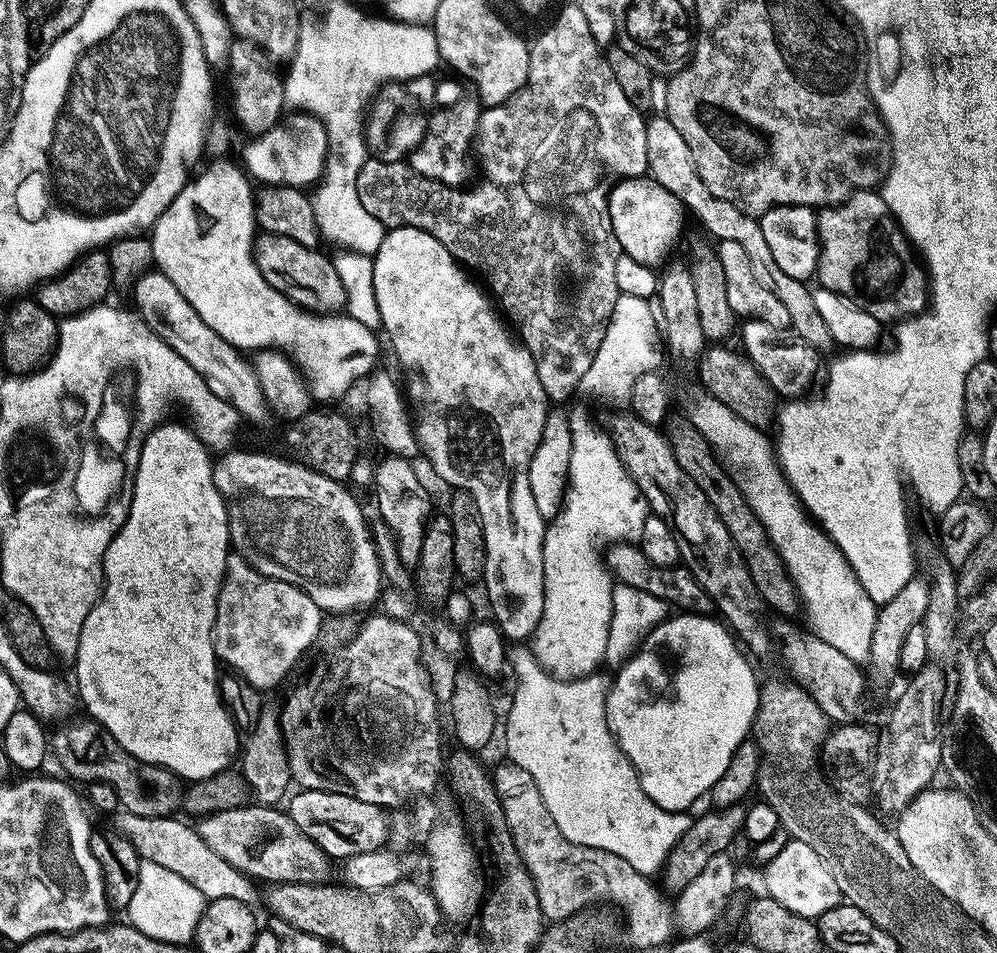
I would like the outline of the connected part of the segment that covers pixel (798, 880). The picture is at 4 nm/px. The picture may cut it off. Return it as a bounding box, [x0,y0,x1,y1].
[765,838,840,918]

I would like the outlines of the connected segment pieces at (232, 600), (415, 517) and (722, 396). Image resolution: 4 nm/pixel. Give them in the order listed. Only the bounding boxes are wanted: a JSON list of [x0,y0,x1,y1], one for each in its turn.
[[212,558,322,690],[375,454,433,570],[699,346,778,429]]

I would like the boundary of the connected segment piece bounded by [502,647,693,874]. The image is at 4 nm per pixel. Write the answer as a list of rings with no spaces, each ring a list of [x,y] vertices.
[[[516,648],[508,652],[508,662],[511,671],[516,671],[520,675],[520,681],[516,684],[516,689],[512,692],[512,705],[508,708],[508,721],[503,721],[502,736],[504,732],[504,748],[508,751],[507,759],[511,763],[522,766],[524,770],[530,770],[530,774],[534,777],[534,782],[538,782],[538,788],[542,794],[542,800],[546,802],[546,810],[550,810],[550,818],[555,818],[556,812],[560,812],[560,804],[564,804],[564,812],[568,812],[568,824],[564,824],[564,828],[572,828],[572,820],[576,820],[576,828],[584,828],[584,824],[592,824],[592,828],[588,828],[588,832],[592,832],[592,840],[596,840],[596,836],[600,836],[600,844],[598,850],[606,850],[610,854],[614,854],[618,858],[622,858],[634,870],[652,874],[652,871],[659,869],[664,862],[679,836],[686,832],[687,828],[693,822],[693,817],[688,812],[671,812],[670,810],[662,810],[662,806],[658,806],[646,794],[646,790],[642,790],[640,779],[636,773],[636,768],[630,762],[630,758],[620,748],[620,743],[616,740],[616,735],[609,724],[608,704],[610,693],[610,680],[601,674],[593,674],[583,676],[581,680],[569,680],[567,682],[557,682],[547,672],[541,670],[535,659],[530,655],[529,649]]]

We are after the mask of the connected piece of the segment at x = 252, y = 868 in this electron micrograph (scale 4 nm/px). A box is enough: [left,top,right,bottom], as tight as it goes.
[197,802,326,883]

